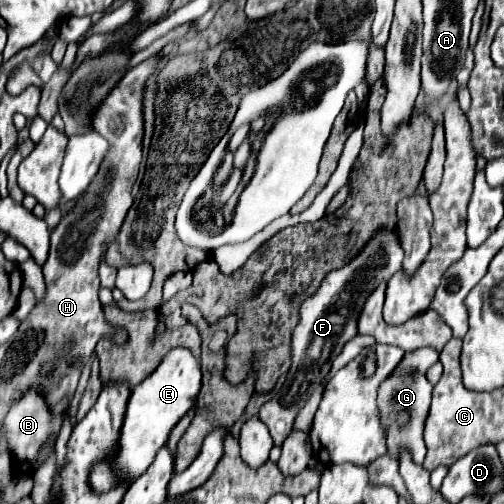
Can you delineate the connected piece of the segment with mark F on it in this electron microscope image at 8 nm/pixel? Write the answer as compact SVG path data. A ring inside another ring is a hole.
M379 229L367 241L363 251L355 255L347 265L337 271L329 271L319 285L319 289L303 301L299 311L299 323L291 337L291 367L287 371L285 383L275 397L261 405L259 419L269 427L275 445L281 445L283 439L293 429L293 421L299 409L307 403L315 387L321 383L329 371L329 363L341 353L343 345L357 333L359 313L369 299L371 291L379 285L389 281L403 263L403 247L397 237L397 229Z

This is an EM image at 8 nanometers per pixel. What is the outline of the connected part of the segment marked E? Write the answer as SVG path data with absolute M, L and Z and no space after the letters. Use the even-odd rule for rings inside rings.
M183 347L169 351L159 363L159 367L133 389L127 403L117 447L111 453L111 457L93 463L89 471L89 487L97 493L107 493L119 483L129 483L137 479L151 465L157 451L165 445L167 435L175 427L175 423L189 411L199 389L201 389L201 367L199 361L193 357L193 353Z

